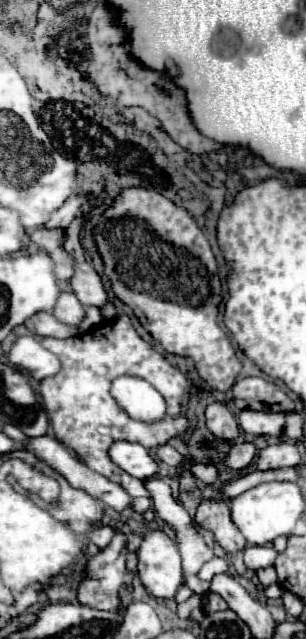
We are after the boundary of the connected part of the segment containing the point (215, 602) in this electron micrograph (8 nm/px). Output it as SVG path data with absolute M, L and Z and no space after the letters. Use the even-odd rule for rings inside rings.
M209 591L209 593L205 595L205 599L207 599L207 603L205 603L203 611L205 611L207 615L209 615L209 613L215 613L215 611L225 611L225 609L229 609L229 605L225 603L225 599L223 599L221 595L213 593L213 591Z

